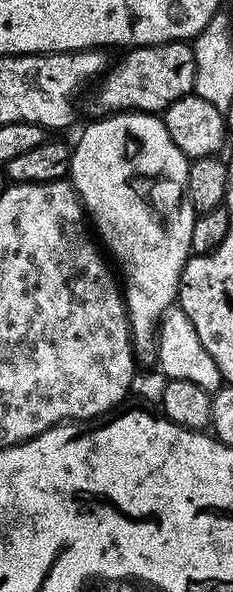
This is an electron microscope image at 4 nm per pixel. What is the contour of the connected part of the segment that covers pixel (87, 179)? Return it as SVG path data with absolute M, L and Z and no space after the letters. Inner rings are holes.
M118 110L113 114L103 116L106 116L103 120L98 120L95 124L88 125L87 128L83 130L82 137L79 138L78 144L75 143L73 145L74 153L72 154L68 179L70 183L74 185L76 194L82 199L82 206L86 209L89 223L92 225L97 239L100 241L101 247L109 253L112 260L112 255L114 255L115 261L113 260L113 263L116 265L117 271L120 273L121 283L124 285L126 313L130 316L130 339L134 345L134 355L137 363L139 365L153 365L158 359L158 342L156 339L158 335L158 325L162 323L164 313L170 308L175 307L178 298L180 274L184 270L187 260L189 260L192 255L190 243L192 242L192 226L196 219L196 213L186 193L186 183L188 182L191 161L180 150L180 146L176 146L176 142L172 142L172 138L166 129L165 119L163 119L161 115L139 112L137 110Z

